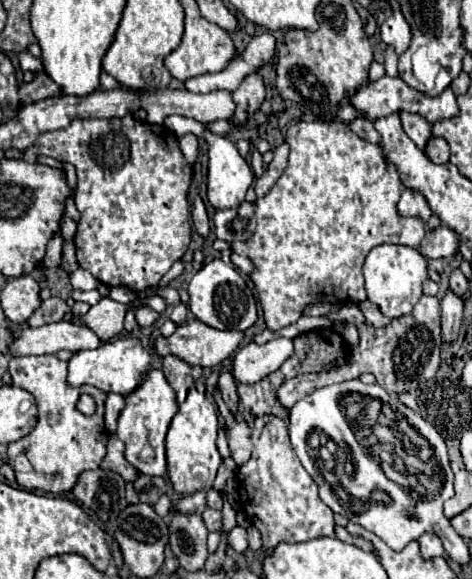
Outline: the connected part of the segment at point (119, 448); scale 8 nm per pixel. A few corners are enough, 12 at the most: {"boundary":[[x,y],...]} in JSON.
{"boundary":[[109,435],[101,469],[119,473],[125,481],[137,477],[137,469],[123,457],[123,443]]}

